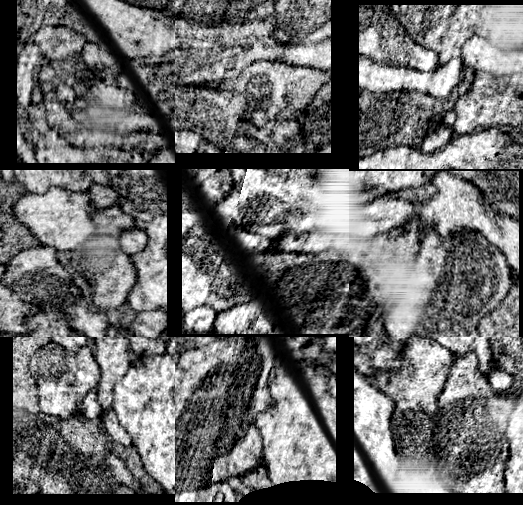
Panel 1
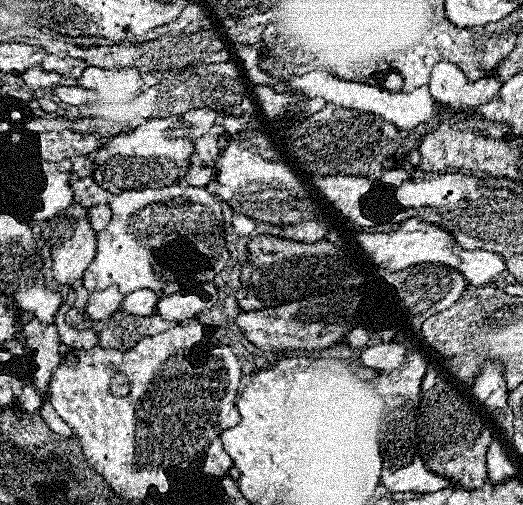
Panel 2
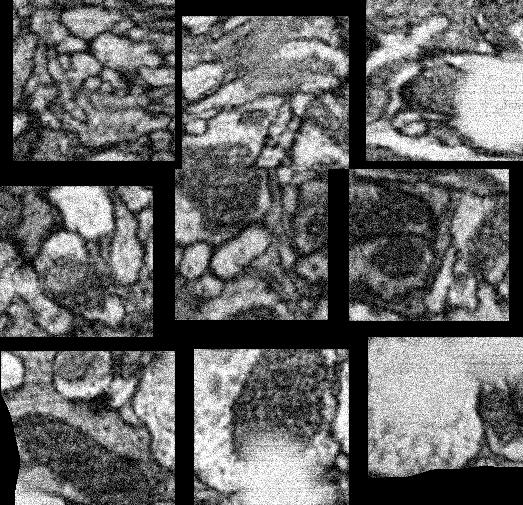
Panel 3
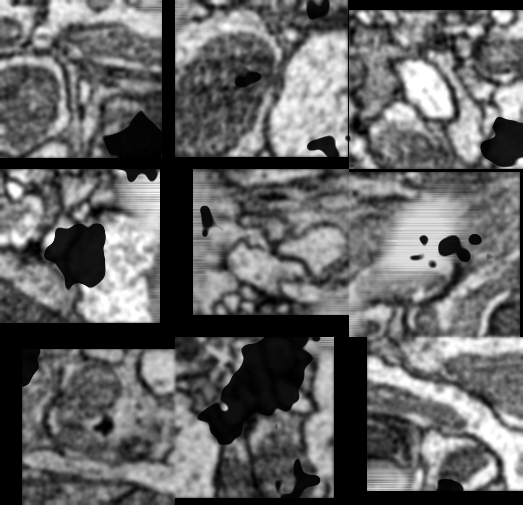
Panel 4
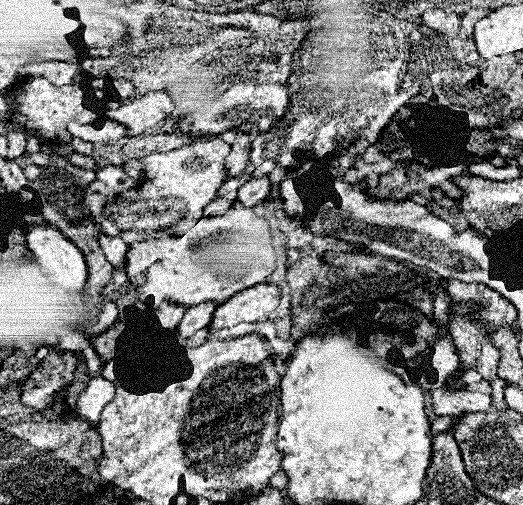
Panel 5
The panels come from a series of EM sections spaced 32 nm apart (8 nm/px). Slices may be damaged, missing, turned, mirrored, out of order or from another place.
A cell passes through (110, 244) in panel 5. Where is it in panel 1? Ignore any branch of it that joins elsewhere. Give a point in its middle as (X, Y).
(110, 222)

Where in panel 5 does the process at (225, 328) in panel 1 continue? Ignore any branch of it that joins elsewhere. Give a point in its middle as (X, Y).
(260, 303)

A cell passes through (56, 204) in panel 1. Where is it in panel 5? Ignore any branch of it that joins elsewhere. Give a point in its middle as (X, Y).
(62, 262)

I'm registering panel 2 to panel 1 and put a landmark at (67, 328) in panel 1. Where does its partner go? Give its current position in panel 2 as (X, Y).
(17, 310)

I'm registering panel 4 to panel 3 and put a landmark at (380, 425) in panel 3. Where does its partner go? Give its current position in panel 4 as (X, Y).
(302, 146)

